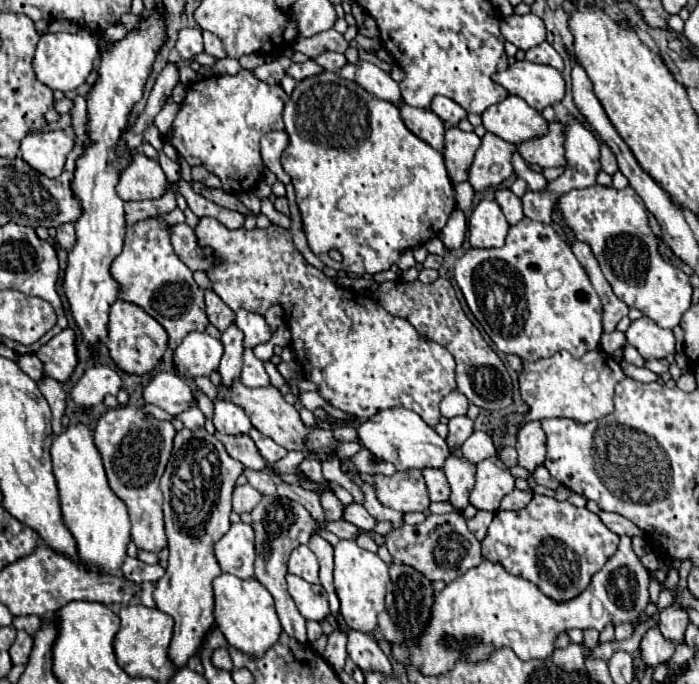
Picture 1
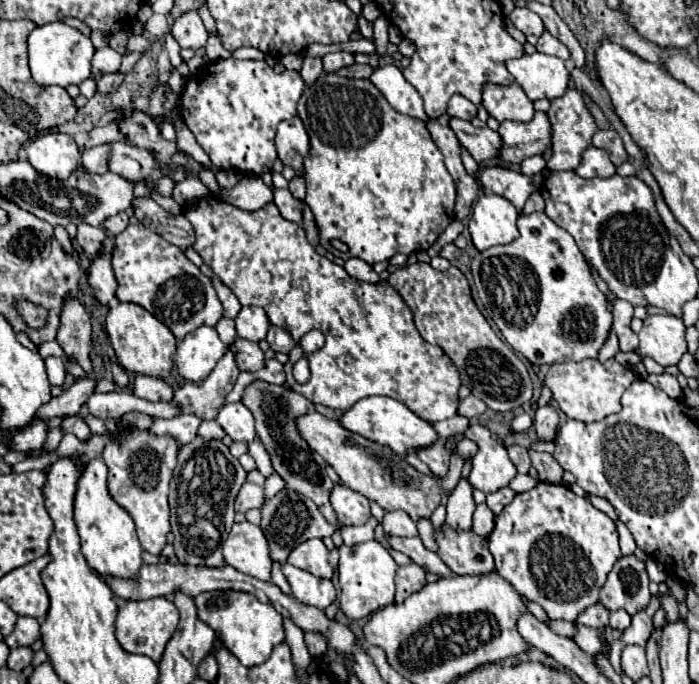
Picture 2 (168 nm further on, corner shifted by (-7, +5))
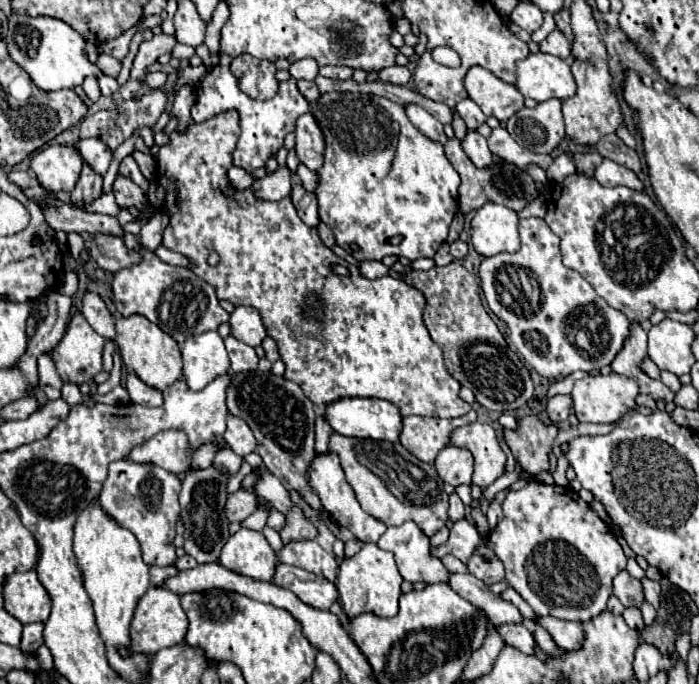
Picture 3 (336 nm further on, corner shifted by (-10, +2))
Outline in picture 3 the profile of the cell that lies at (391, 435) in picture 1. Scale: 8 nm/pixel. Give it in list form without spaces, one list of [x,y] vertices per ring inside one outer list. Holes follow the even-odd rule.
[[[343,397],[335,403],[327,403],[325,421],[333,427],[335,433],[345,437],[359,437],[359,439],[383,439],[397,443],[401,433],[401,415],[399,409],[383,399],[371,399],[371,397]]]

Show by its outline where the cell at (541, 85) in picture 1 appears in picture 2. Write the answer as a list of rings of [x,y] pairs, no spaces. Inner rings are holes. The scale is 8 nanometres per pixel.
[[[524,54],[522,58],[514,58],[506,62],[508,72],[514,80],[524,88],[530,100],[540,98],[560,98],[568,90],[570,72],[566,70],[564,60],[548,54]]]

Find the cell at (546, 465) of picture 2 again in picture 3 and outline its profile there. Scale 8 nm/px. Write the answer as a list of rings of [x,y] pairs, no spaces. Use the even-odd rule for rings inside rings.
[[[537,415],[517,419],[517,429],[503,429],[503,441],[521,469],[537,475],[549,471],[549,453],[559,433],[555,423],[543,423]]]

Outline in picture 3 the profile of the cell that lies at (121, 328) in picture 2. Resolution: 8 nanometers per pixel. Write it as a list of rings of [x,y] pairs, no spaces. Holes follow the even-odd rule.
[[[131,315],[131,317],[121,317],[115,323],[117,327],[117,345],[119,353],[123,357],[123,363],[127,369],[131,369],[141,381],[145,381],[149,387],[155,387],[163,391],[171,383],[175,383],[183,371],[181,371],[181,351],[177,347],[177,341],[163,333],[155,323],[141,315]]]

